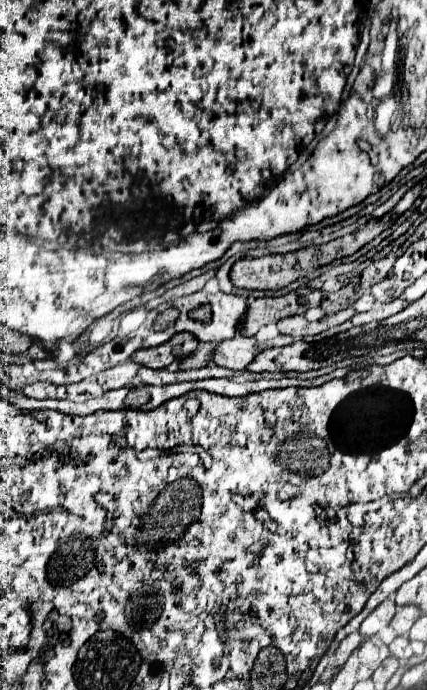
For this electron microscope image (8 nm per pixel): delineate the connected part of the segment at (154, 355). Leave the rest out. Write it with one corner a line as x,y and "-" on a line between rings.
180,332
156,348
146,348
146,350
134,352
130,356
130,360
134,360
140,366
146,366
146,368
160,370
160,368
170,366
172,362
178,362
178,360
190,356
196,350
196,346
198,346
198,340
192,334

